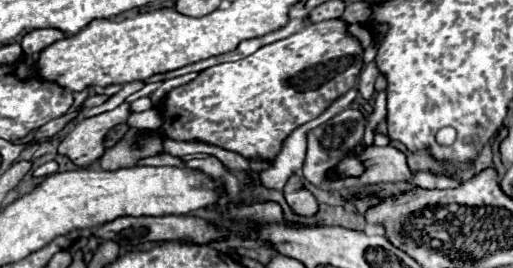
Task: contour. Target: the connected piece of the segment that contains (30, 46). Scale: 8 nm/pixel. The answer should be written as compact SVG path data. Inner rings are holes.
M34 29L22 39L20 45L24 49L24 55L38 55L42 49L60 41L62 37L64 33L60 29Z

